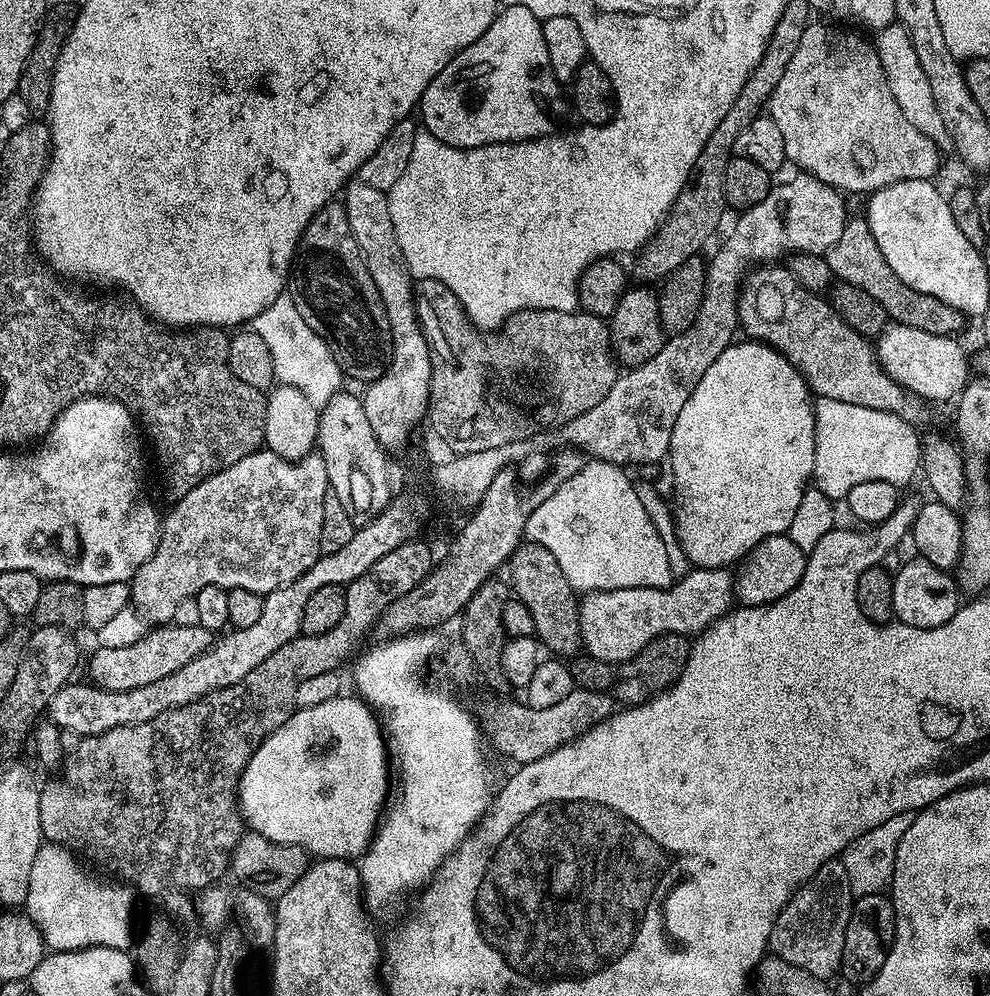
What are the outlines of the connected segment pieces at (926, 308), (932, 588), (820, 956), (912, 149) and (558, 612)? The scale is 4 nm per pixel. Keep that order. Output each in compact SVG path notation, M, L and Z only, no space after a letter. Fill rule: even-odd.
M852 218L847 221L838 242L830 246L826 253L826 259L837 281L852 284L858 290L870 294L870 298L877 300L882 310L886 310L889 321L942 336L958 333L956 331L966 322L966 316L959 310L942 303L936 297L912 289L896 276L884 260L882 250L879 249L878 242L875 241L875 236L864 218Z
M935 498L929 499L929 501L929 504L921 503L910 533L910 540L916 543L917 550L929 561L908 560L901 566L900 573L897 571L892 578L892 589L894 590L892 615L899 623L911 628L942 626L942 622L950 622L950 618L954 618L954 614L962 603L957 581L953 577L951 580L940 569L955 569L959 565L962 524L953 509L947 508L945 504L941 504Z
M843 859L826 862L813 879L797 888L788 899L788 905L778 914L770 941L771 951L790 966L802 966L810 974L825 978L835 977L842 962L842 942L846 938L846 922L854 897Z
M810 22L805 27L802 40L798 44L794 56L791 58L786 70L783 71L782 78L778 81L778 86L774 87L772 95L766 105L767 115L771 116L774 126L782 133L782 142L786 145L787 163L797 164L797 169L803 170L807 175L817 176L824 184L830 184L841 193L864 192L871 194L880 188L888 187L891 184L902 182L903 180L929 180L933 179L934 174L940 168L941 149L926 134L914 130L909 113L897 102L895 94L888 85L888 76L884 73L884 67L880 61L880 53L875 47L872 48L860 36L855 36L855 31L843 32L840 28L835 28L832 24L816 24Z
M521 542L506 565L507 579L515 599L524 603L534 617L536 639L553 657L572 658L581 651L580 608L577 593L570 586L562 566L540 544ZM548 647L548 648L547 648Z

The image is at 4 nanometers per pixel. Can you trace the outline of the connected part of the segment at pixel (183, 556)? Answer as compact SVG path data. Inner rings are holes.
M267 450L252 452L249 456L244 456L234 466L230 466L221 472L215 472L210 478L206 478L194 490L190 490L186 495L179 497L172 508L169 516L165 515L162 520L162 531L160 541L154 550L154 554L136 571L135 576L130 581L130 604L145 621L168 622L171 621L174 610L181 602L193 599L202 590L202 586L222 586L223 588L241 588L242 590L254 590L261 594L267 594L278 590L282 586L292 584L314 562L320 559L320 535L322 534L322 506L324 500L330 495L330 485L326 474L326 462L320 457L319 451L313 450L298 461L287 460L278 454Z

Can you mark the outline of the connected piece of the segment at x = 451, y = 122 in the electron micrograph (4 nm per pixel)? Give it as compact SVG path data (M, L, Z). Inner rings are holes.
M512 4L509 8L501 7L496 13L496 17L490 22L490 26L486 30L486 34L482 34L482 38L478 38L478 42L474 42L470 46L466 46L466 50L462 50L456 55L440 73L436 75L430 82L430 86L426 86L426 90L422 94L418 105L418 116L422 121L423 131L434 134L434 138L438 138L438 142L446 142L446 146L454 146L455 148L477 148L478 146L486 146L487 144L510 144L521 140L536 140L539 136L551 136L557 131L560 119L564 116L564 104L566 108L566 96L560 93L562 84L556 79L552 73L550 57L546 50L546 41L543 37L542 20L539 15L535 16L530 9L524 4Z

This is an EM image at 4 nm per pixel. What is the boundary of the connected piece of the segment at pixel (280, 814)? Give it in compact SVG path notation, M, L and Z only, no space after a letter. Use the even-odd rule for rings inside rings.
M341 694L318 706L297 708L286 723L258 746L240 776L238 789L240 814L251 831L275 844L295 844L316 858L352 860L368 851L390 796L390 753L375 712L352 696Z

